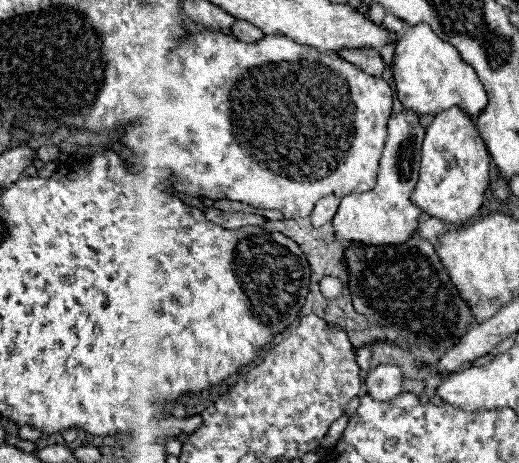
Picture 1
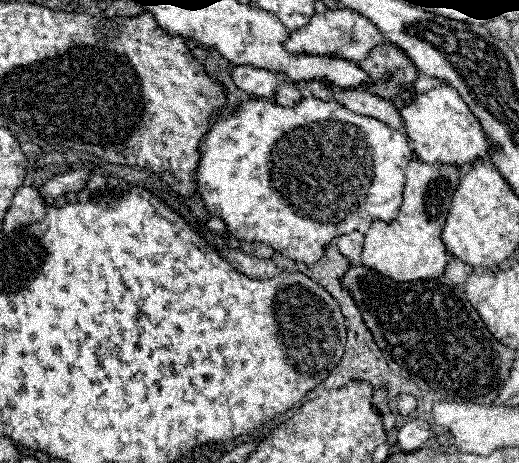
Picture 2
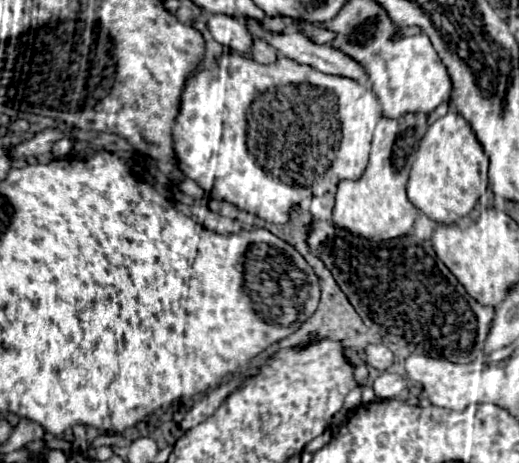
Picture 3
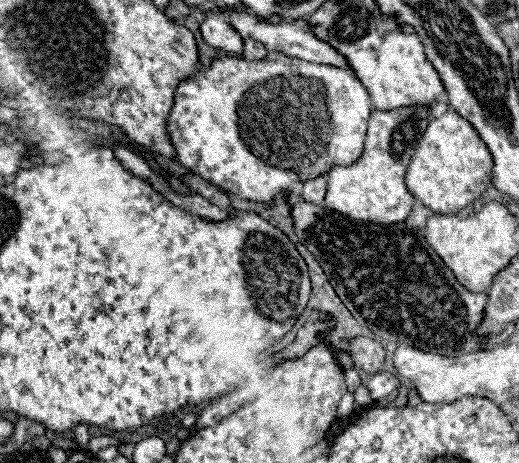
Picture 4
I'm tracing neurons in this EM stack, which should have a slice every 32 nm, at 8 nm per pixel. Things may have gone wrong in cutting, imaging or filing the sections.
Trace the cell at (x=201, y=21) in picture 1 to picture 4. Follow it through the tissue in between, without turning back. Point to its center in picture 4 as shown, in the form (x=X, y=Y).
(x=218, y=34)

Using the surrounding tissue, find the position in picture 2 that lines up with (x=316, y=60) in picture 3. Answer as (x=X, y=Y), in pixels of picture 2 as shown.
(x=342, y=100)

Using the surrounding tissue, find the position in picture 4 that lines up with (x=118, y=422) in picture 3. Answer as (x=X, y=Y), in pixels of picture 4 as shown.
(x=123, y=423)

